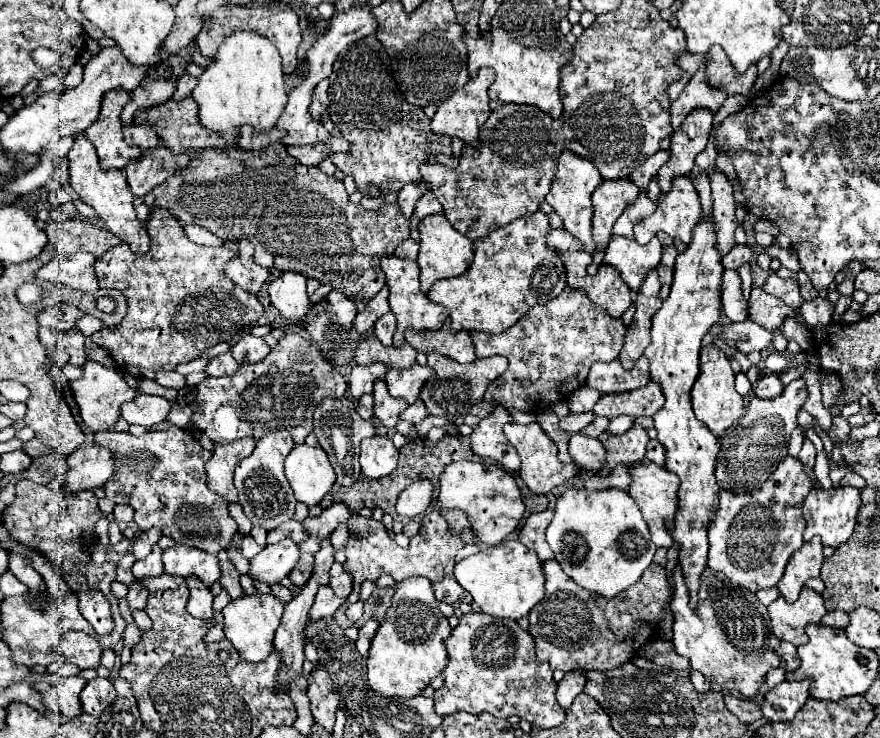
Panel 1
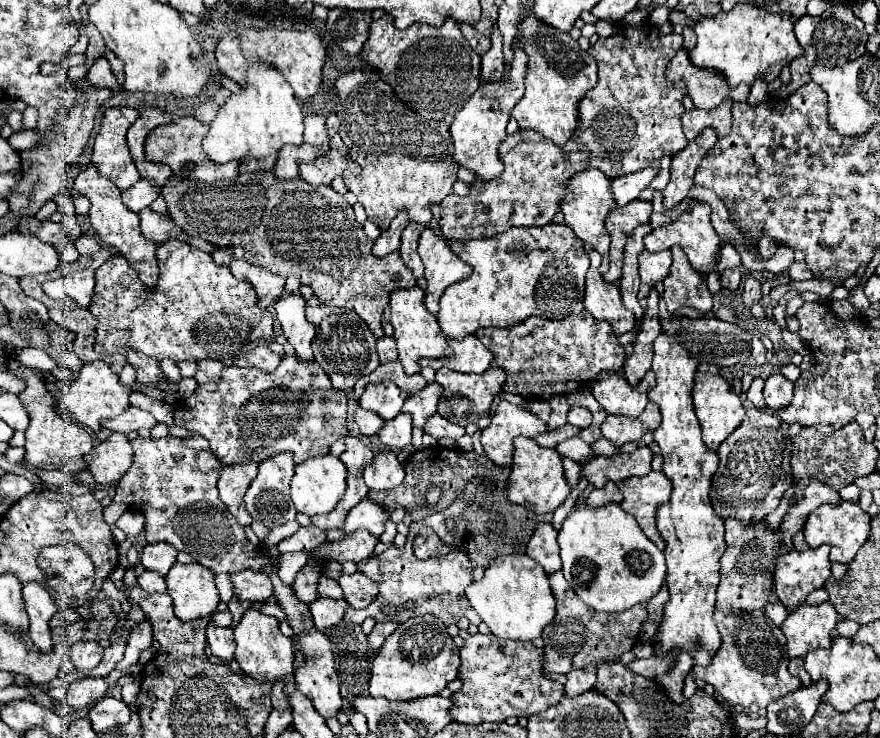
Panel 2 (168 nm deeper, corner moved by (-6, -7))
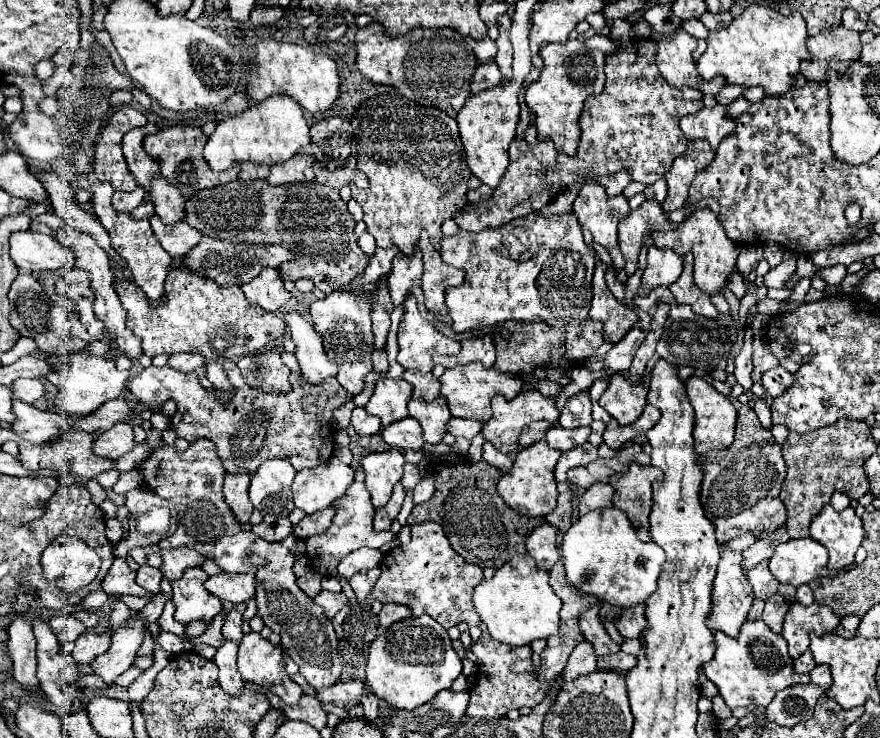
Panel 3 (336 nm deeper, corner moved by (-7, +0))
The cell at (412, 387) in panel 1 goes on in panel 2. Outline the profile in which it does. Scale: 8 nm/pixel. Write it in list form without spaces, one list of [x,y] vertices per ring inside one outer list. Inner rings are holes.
[[[432,382],[422,392],[416,392],[414,396],[410,396],[406,400],[406,404],[402,406],[402,412],[412,416],[416,428],[424,430],[426,420],[436,414],[436,406],[438,406],[440,394],[442,394],[442,386],[436,384],[436,382]]]

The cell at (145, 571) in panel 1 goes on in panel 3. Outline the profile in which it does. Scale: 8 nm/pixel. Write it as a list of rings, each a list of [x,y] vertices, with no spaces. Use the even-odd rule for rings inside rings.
[[[143,565],[143,567],[139,567],[139,571],[137,571],[137,583],[139,583],[143,589],[147,589],[149,593],[159,593],[159,591],[161,591],[161,589],[159,589],[161,579],[163,579],[163,575],[161,575],[161,571],[155,569],[155,567]]]

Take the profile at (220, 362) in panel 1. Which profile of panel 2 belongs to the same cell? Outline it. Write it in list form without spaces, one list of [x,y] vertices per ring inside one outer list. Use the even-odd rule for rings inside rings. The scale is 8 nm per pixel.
[[[200,360],[196,362],[198,368],[196,368],[196,382],[198,384],[208,384],[208,382],[218,382],[220,380],[220,372],[224,370],[224,364],[222,362],[216,362],[216,360]]]

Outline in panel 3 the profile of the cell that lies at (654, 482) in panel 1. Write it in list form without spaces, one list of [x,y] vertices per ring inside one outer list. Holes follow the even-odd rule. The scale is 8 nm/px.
[[[631,463],[625,473],[615,473],[609,483],[615,489],[613,505],[627,513],[643,541],[651,541],[649,513],[651,513],[651,485],[663,479],[663,471],[653,465]]]

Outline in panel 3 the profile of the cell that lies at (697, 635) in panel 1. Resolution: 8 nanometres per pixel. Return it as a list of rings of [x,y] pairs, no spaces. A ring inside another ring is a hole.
[[[755,619],[747,621],[737,637],[727,637],[723,631],[715,631],[717,651],[715,657],[703,665],[703,673],[707,679],[711,679],[725,703],[735,707],[767,707],[777,691],[795,685],[795,683],[807,683],[809,675],[799,675],[793,669],[793,659],[787,653],[787,641],[773,633],[765,621]]]

